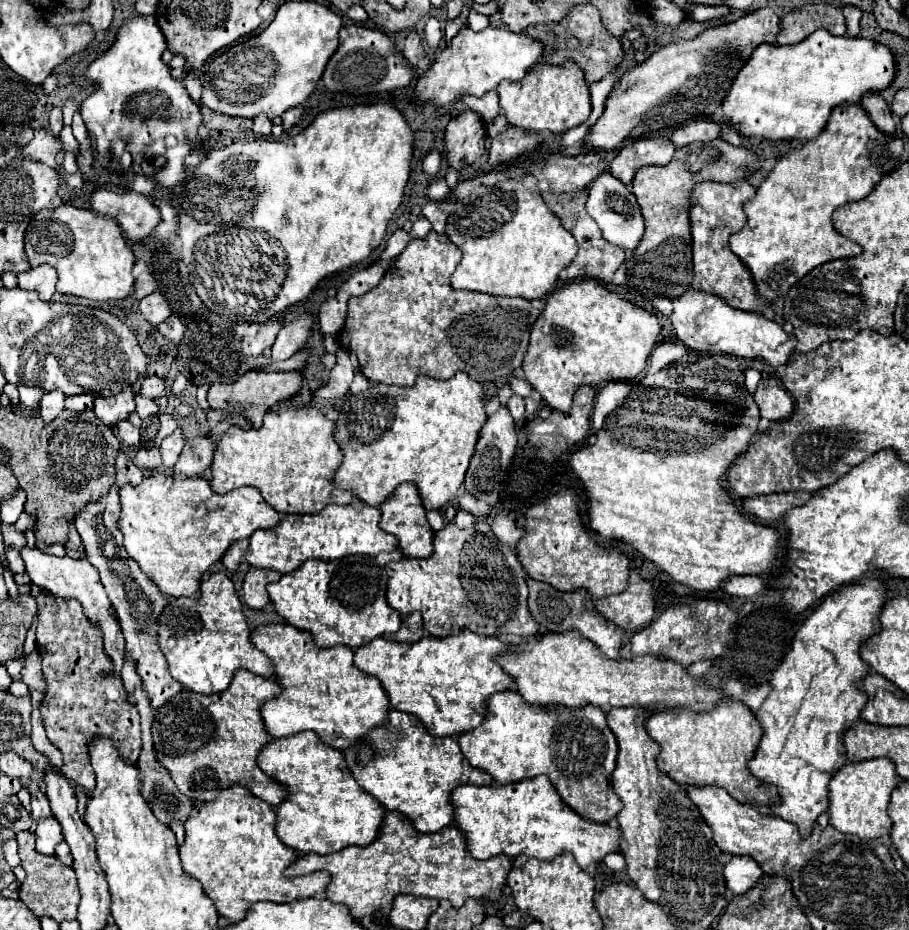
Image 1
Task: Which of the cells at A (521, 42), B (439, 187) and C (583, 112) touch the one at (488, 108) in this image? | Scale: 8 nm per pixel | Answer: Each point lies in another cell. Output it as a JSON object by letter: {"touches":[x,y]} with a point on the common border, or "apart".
{"A":{"touches":[478,96]},"B":"apart","C":{"touches":[499,100]}}

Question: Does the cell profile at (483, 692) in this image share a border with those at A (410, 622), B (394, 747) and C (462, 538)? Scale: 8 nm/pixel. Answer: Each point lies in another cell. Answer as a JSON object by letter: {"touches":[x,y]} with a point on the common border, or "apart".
{"A":{"touches":[402,641]},"B":{"touches":[423,723]},"C":{"touches":[458,633]}}

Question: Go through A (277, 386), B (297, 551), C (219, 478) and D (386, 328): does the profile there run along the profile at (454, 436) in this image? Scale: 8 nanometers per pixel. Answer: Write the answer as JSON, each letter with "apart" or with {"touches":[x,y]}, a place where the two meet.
{"A":"apart","B":{"touches":[367,504]},"C":{"touches":[339,465]},"D":{"touches":[431,377]}}

